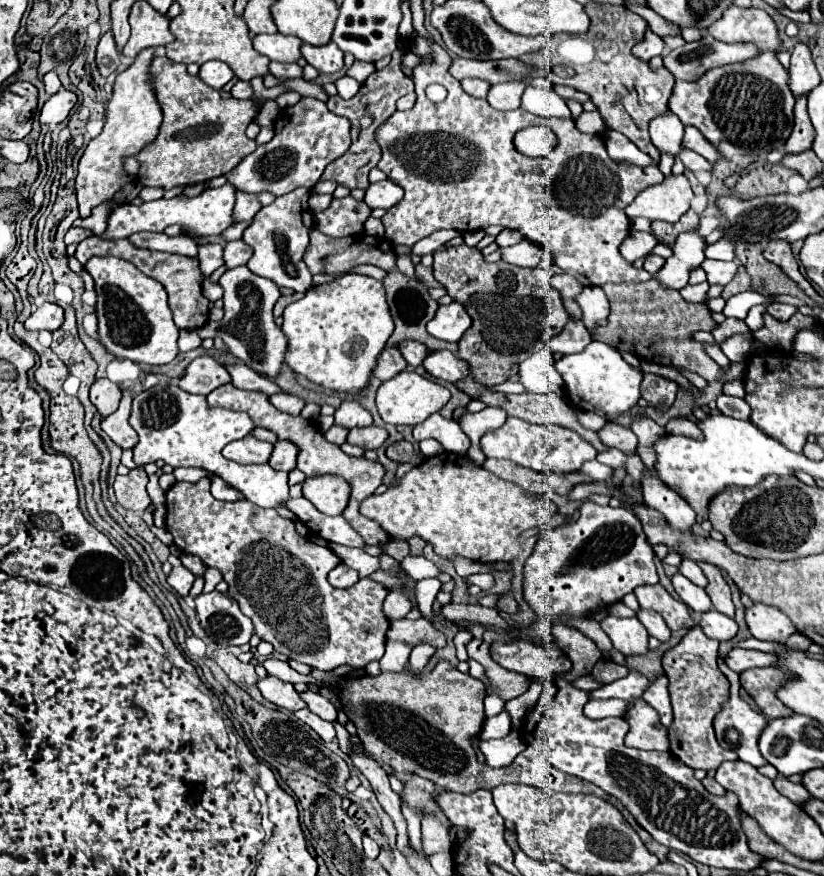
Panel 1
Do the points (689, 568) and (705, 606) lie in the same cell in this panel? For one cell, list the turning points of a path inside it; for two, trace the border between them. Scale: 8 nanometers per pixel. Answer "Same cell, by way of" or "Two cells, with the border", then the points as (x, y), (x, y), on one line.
Two cells, with the border (678, 573), (683, 574), (683, 576), (685, 576), (685, 578), (688, 578), (693, 584), (696, 584), (697, 586), (700, 586), (701, 588), (705, 589)

